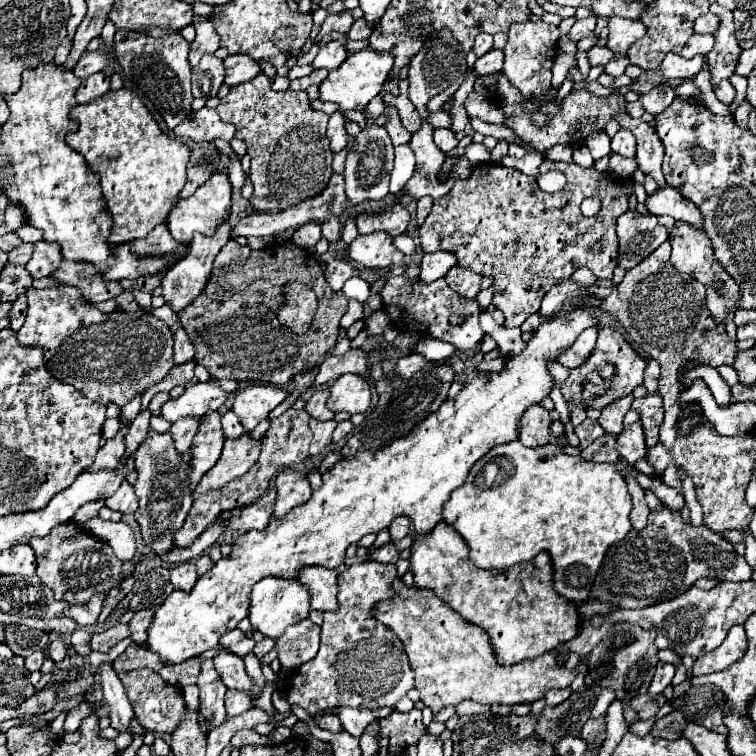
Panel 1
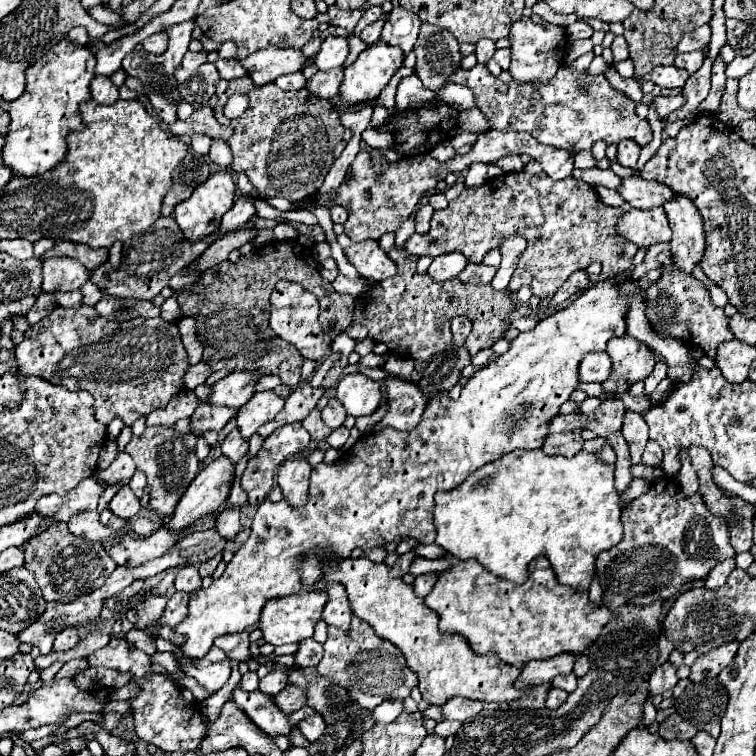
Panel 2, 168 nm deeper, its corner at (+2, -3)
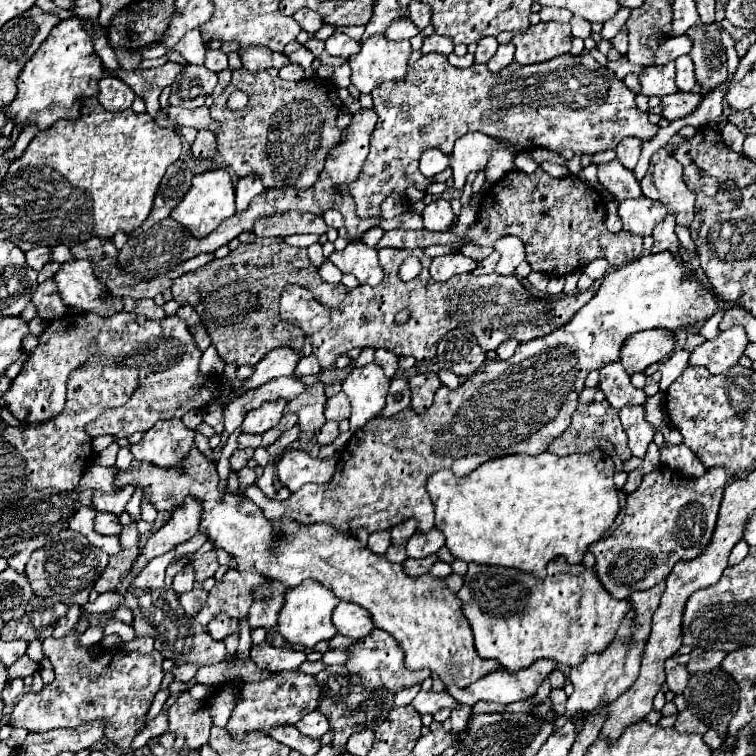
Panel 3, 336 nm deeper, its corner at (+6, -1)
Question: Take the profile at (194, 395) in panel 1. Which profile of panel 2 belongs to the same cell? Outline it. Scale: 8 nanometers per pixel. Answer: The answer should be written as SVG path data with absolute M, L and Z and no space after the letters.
M245 371L229 373L227 377L223 377L211 385L209 401L199 401L199 403L239 409L253 397L253 385L259 377L261 377L259 373L245 373Z

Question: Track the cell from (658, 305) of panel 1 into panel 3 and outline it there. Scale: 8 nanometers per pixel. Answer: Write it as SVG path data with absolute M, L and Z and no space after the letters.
M669 211L665 215L665 219L653 229L653 249L651 251L671 251L675 257L681 257L679 253L679 239L675 235L675 219L673 219L673 211Z

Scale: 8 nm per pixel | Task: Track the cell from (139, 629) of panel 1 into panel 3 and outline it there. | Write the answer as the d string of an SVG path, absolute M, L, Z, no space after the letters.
M193 589L189 593L183 593L179 597L183 609L187 615L197 615L197 611L201 611L201 607L205 605L205 599L207 599L207 591L205 589Z

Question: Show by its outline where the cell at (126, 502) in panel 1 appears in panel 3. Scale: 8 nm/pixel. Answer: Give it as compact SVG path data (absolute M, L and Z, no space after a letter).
M123 487L119 491L115 491L115 493L93 491L93 503L91 505L93 505L95 511L109 511L109 513L119 515L125 509L131 495L133 495L133 487Z

